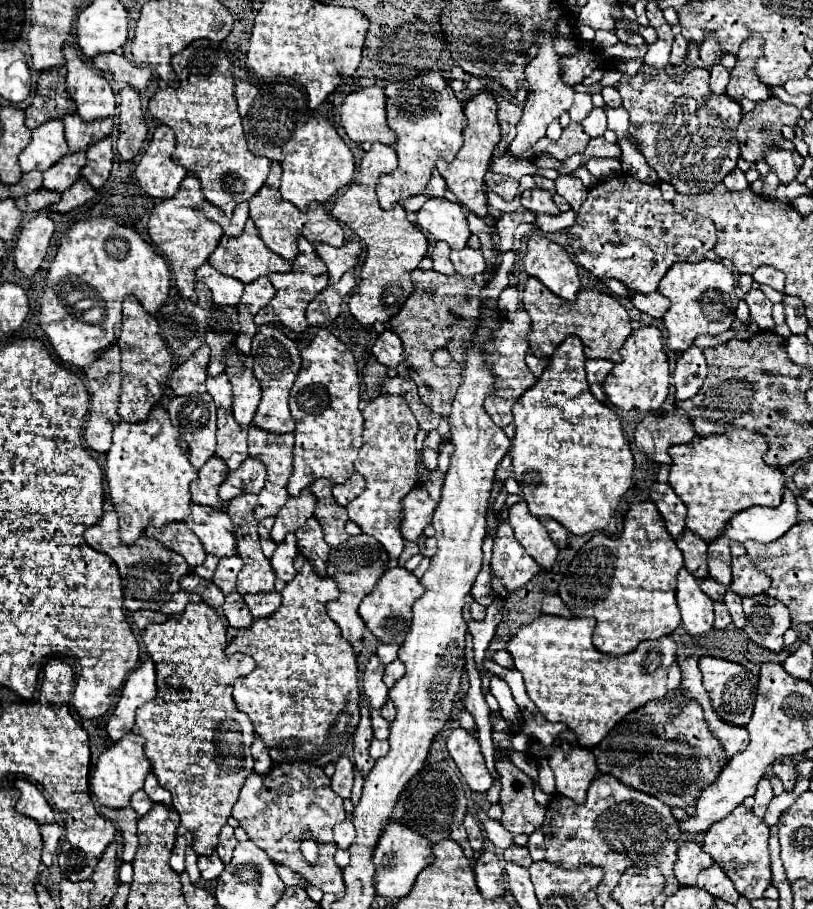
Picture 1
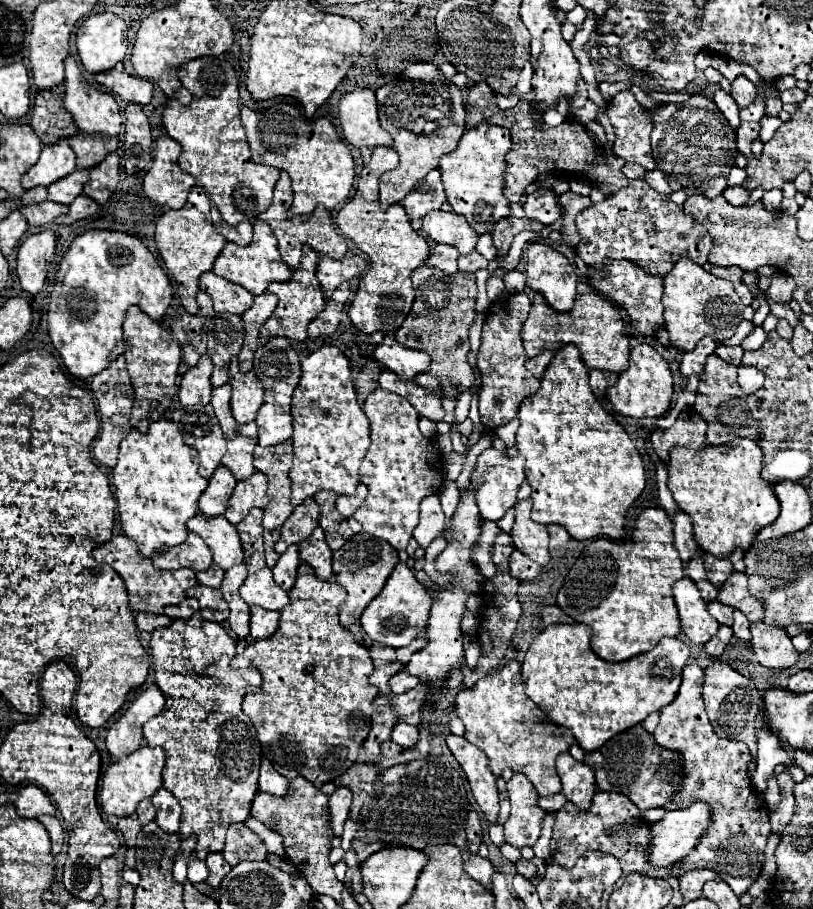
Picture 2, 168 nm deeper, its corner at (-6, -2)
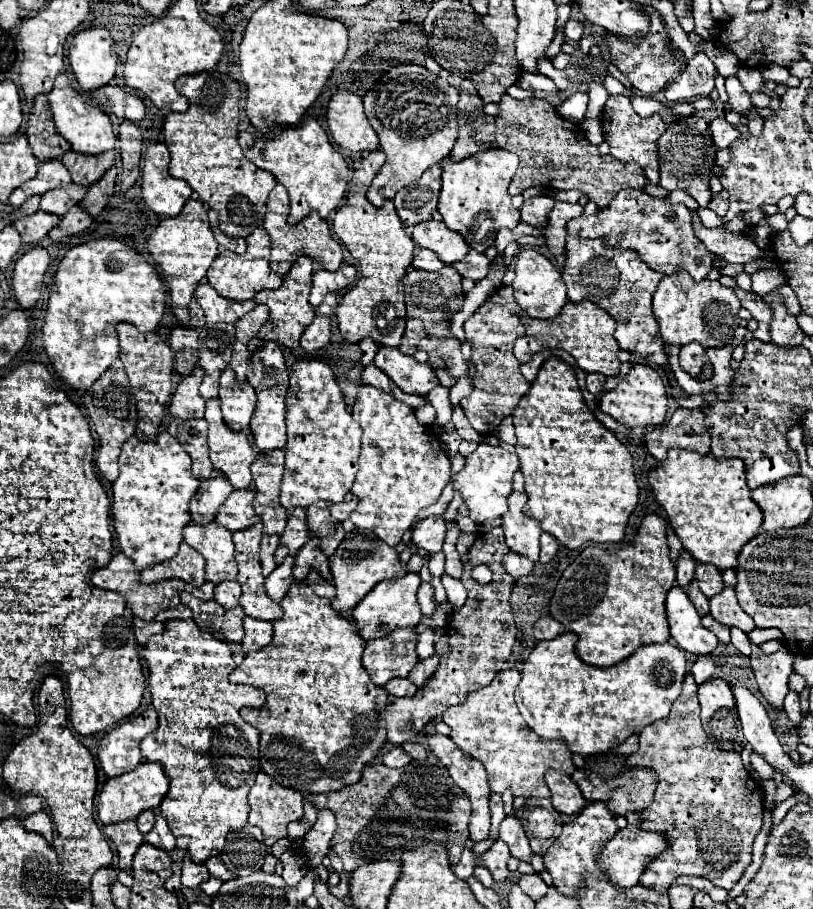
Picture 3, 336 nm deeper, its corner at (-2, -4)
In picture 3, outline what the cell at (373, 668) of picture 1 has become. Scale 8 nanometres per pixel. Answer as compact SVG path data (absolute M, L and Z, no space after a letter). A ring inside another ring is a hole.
M411 629L393 631L393 635L385 639L367 641L363 651L363 667L367 669L371 681L383 687L393 677L407 677L419 661L415 641L417 633Z

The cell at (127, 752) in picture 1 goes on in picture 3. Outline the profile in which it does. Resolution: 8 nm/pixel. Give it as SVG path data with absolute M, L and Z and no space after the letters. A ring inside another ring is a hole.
M143 761L133 771L125 773L125 775L119 775L119 777L113 777L113 779L107 779L103 791L99 793L97 815L99 815L99 819L101 819L103 825L137 819L137 815L141 811L159 807L161 799L167 795L167 789L169 789L169 779L165 777L163 767L159 763Z

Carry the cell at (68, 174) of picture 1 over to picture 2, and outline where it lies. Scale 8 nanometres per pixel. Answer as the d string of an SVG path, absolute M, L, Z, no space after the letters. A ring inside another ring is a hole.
M77 169L69 177L63 177L61 181L55 181L53 185L47 187L49 201L71 205L73 199L83 193L85 181L89 181L89 171L87 169Z

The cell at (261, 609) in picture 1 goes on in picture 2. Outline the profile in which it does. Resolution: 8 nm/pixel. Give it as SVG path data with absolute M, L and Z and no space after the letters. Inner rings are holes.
M251 607L251 637L253 639L267 639L275 633L279 623L279 613Z

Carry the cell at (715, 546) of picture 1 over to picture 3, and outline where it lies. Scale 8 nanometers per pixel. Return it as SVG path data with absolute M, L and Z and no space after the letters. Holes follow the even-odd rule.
M697 563L695 579L699 581L699 587L701 587L701 591L703 591L707 597L717 595L717 593L725 587L725 583L723 583L723 579L721 579L721 573L719 573L713 565Z

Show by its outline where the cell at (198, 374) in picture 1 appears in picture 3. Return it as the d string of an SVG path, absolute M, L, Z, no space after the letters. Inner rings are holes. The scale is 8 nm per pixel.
M197 365L177 385L177 389L175 389L173 397L171 397L171 403L169 403L169 411L171 411L173 417L179 417L179 419L203 417L205 399L199 393L199 385L203 381L203 375L205 375L205 371L201 371L201 367Z

